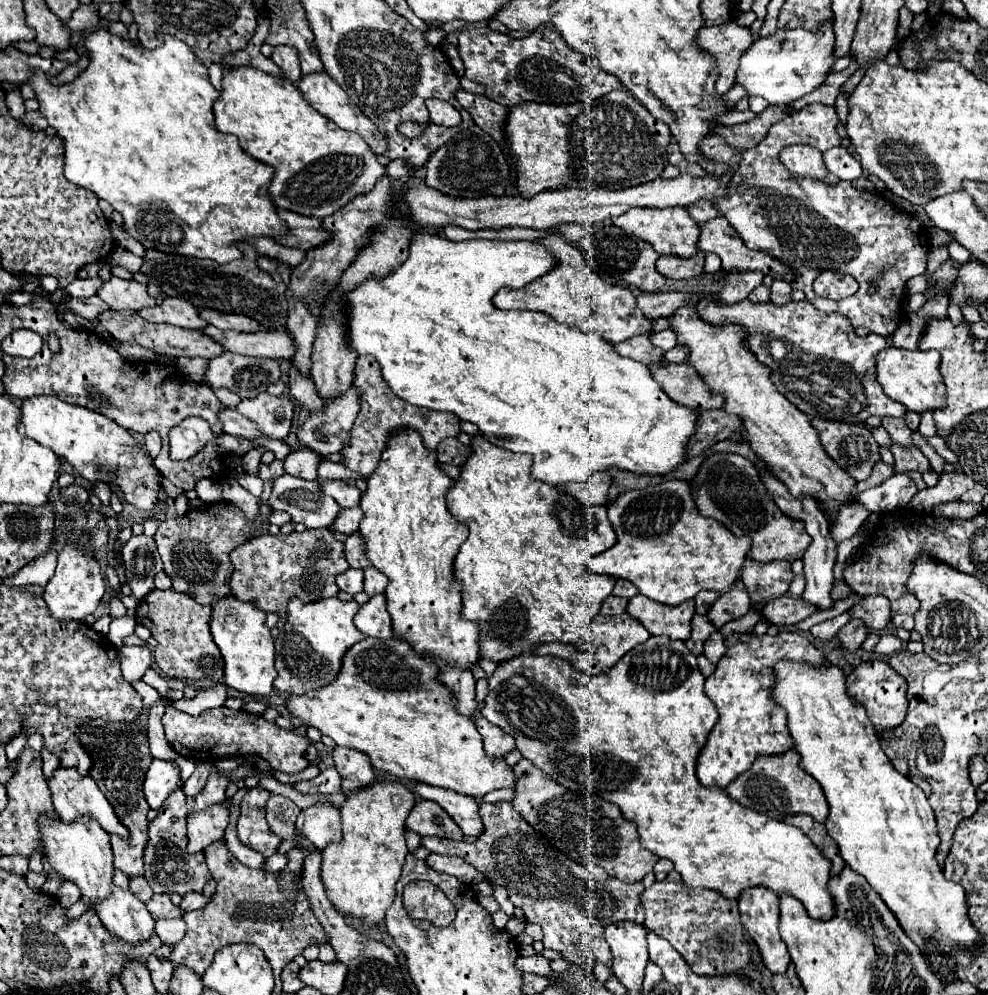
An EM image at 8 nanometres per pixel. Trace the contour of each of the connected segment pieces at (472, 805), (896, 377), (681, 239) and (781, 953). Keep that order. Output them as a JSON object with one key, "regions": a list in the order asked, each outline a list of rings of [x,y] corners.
{"regions":[[[[414,783],[414,785],[416,785],[416,795],[438,803],[460,825],[464,835],[480,835],[482,833],[482,819],[478,815],[476,799],[472,799],[470,795],[454,793],[454,791],[432,787],[426,783]]],[[[886,347],[876,355],[876,379],[892,399],[908,407],[908,411],[922,413],[926,409],[944,407],[944,385],[940,379],[940,355],[936,351],[908,351],[898,347]]],[[[634,207],[628,209],[626,215],[614,217],[614,225],[622,227],[624,231],[648,241],[660,255],[678,255],[678,257],[692,257],[698,253],[696,241],[700,235],[698,223],[690,219],[688,211],[684,207],[670,207],[670,209],[650,209],[650,207]]],[[[760,885],[750,887],[750,889],[742,891],[742,895],[738,899],[738,907],[740,907],[740,915],[742,915],[742,925],[748,931],[748,935],[756,941],[756,945],[760,947],[764,965],[772,973],[784,973],[790,963],[790,953],[778,933],[778,895],[774,891],[770,891],[768,887],[760,887]]]]}

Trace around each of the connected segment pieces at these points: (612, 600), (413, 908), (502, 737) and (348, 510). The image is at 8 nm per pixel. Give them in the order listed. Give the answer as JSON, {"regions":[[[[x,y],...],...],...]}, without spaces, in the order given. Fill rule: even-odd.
{"regions":[[[[610,595],[610,597],[602,603],[600,613],[602,613],[602,615],[622,615],[622,613],[626,613],[626,605],[628,605],[626,599]]],[[[412,881],[404,887],[404,907],[414,919],[428,919],[438,927],[448,925],[456,917],[450,899],[430,881]]],[[[478,717],[474,723],[476,723],[478,733],[480,733],[482,739],[484,739],[484,749],[486,749],[486,755],[488,755],[488,757],[492,757],[492,759],[502,759],[502,757],[506,757],[508,753],[516,751],[516,741],[514,741],[508,733],[504,733],[500,727],[492,725],[492,723],[490,723],[488,719],[484,719],[484,717]]],[[[342,507],[332,523],[332,531],[340,531],[340,533],[354,533],[358,531],[358,525],[360,525],[360,519],[362,519],[362,511],[360,507]]]]}

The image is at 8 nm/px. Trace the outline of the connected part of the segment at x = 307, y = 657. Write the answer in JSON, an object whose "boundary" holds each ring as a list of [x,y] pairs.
{"boundary":[[[298,597],[288,601],[288,617],[284,629],[276,639],[276,671],[278,677],[274,687],[282,693],[306,693],[310,689],[322,687],[332,681],[340,671],[340,659],[348,647],[364,639],[364,635],[352,623],[358,603],[340,601],[338,597],[318,599],[314,603],[304,603]]]}

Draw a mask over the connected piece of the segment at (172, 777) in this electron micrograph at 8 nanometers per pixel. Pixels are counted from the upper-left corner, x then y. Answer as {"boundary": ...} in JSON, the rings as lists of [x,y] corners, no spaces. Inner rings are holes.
{"boundary":[[[154,759],[144,779],[144,797],[150,809],[158,811],[166,801],[166,797],[178,789],[178,785],[180,785],[180,767],[176,767],[174,761]]]}

